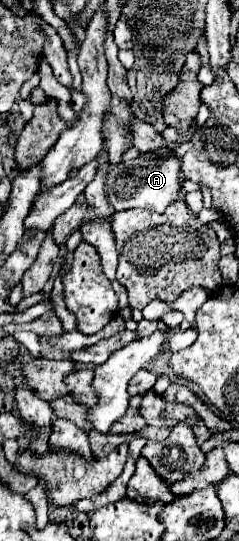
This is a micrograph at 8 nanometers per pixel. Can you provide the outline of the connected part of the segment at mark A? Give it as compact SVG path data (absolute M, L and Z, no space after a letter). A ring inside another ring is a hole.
M167 149L141 155L133 161L123 161L109 169L111 171L107 173L105 193L115 211L141 207L141 209L149 209L153 213L163 213L165 207L179 197L181 161L177 157L167 157Z

